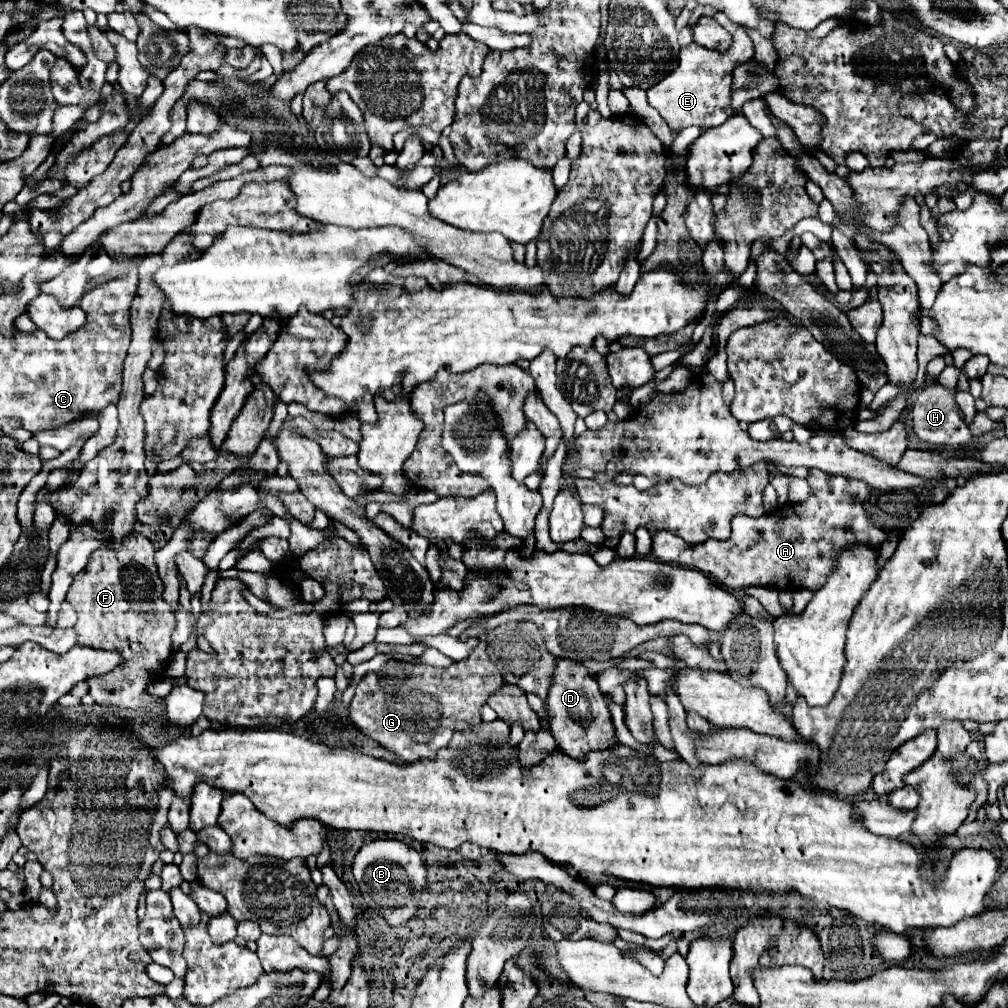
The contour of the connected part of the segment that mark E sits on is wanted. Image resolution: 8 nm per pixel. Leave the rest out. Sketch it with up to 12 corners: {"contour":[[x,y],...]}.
{"contour":[[744,28],[726,50],[692,42],[678,68],[648,88],[674,130],[718,126],[732,72],[752,60]]}

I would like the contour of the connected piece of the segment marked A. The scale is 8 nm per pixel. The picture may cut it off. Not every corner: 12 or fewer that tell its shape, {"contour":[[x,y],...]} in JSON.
{"contour":[[808,470],[808,500],[734,516],[728,540],[652,536],[728,590],[818,590],[836,552],[880,546],[862,480]]}

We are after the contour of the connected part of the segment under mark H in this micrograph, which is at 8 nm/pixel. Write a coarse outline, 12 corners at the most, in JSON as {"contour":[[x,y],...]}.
{"contour":[[938,382],[918,390],[916,436],[932,446],[972,438],[954,392]]}

